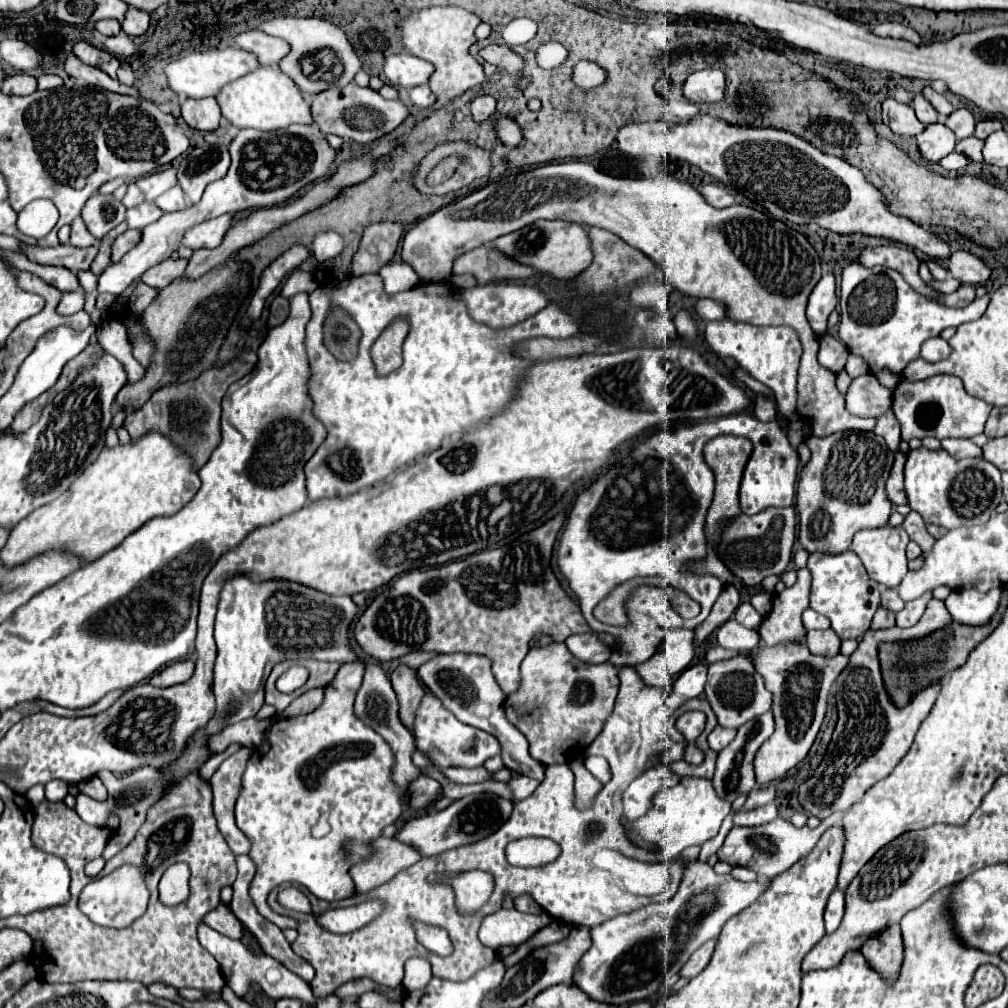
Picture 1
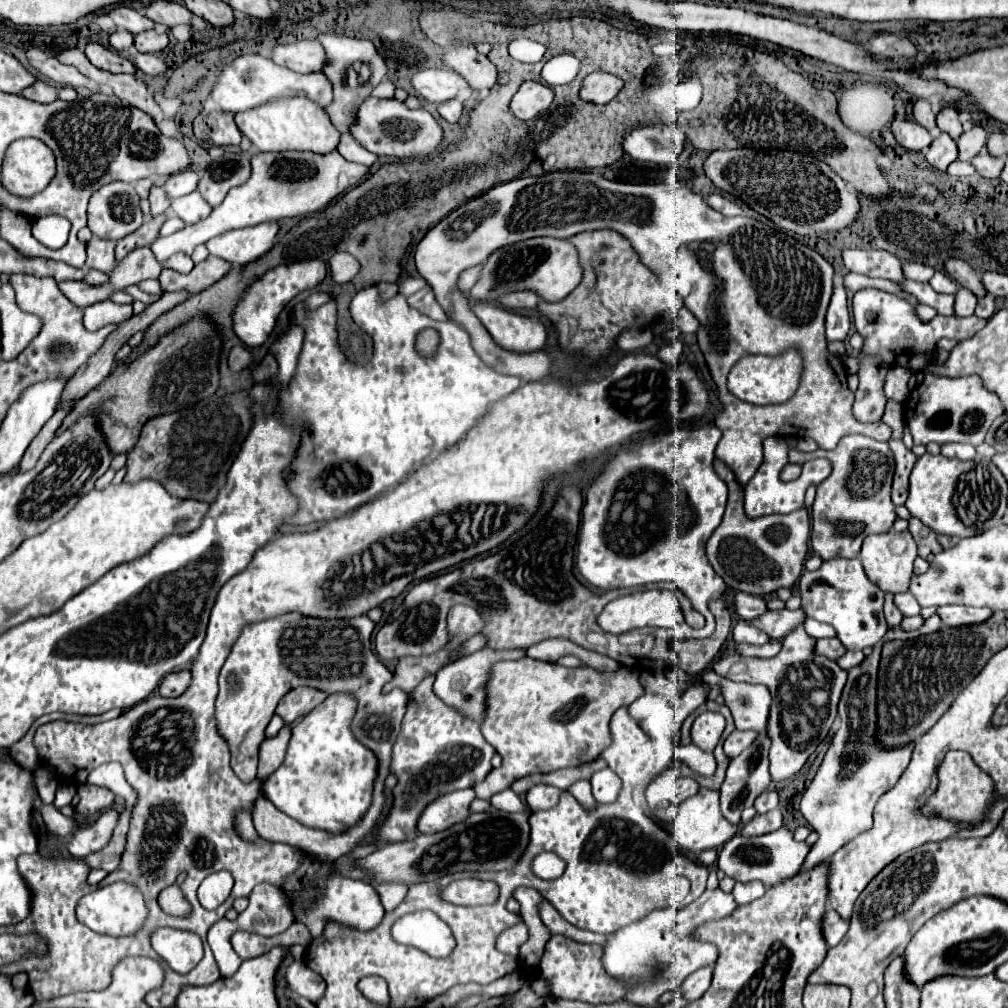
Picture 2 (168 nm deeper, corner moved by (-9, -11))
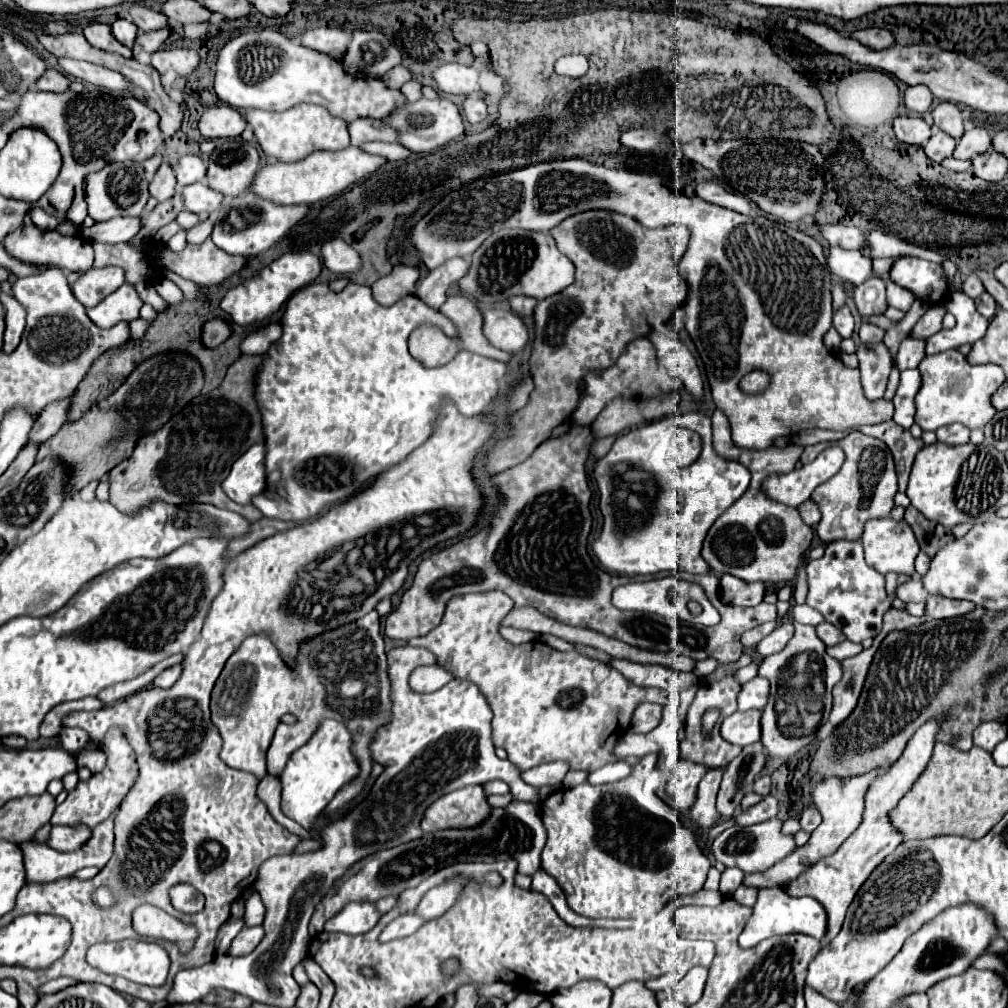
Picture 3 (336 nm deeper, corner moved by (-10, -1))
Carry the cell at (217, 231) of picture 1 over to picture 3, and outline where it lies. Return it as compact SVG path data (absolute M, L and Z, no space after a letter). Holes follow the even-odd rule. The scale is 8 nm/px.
M246 192L246 194L240 194L236 198L224 200L224 204L220 208L220 220L214 224L212 240L216 246L226 250L228 254L258 256L260 252L266 252L268 248L278 244L286 236L286 232L294 224L298 224L308 212L310 212L308 204L284 206L284 204L268 202L268 200L264 200L252 192Z

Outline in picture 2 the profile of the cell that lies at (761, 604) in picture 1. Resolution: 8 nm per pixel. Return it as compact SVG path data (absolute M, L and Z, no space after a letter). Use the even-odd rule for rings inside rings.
M739 592L739 594L735 596L733 606L735 606L735 612L737 612L741 618L745 618L745 620L755 620L755 618L759 618L761 614L767 612L767 602L765 602L763 598L759 598L759 596L749 596L749 594L743 594L743 592Z

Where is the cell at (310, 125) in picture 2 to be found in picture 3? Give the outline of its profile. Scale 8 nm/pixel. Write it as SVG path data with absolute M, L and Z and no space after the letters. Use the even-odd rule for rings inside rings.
M302 104L286 112L266 112L266 110L248 110L246 122L252 124L254 136L262 146L264 154L280 162L298 162L316 150L342 150L350 146L350 136L346 122L342 118L330 116L322 106Z

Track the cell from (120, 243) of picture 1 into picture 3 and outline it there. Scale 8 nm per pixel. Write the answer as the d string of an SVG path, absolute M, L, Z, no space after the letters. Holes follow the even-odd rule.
M110 266L110 268L90 268L72 286L72 292L78 298L78 302L82 302L86 308L94 308L108 294L118 290L122 284L124 284L124 274L116 266Z

